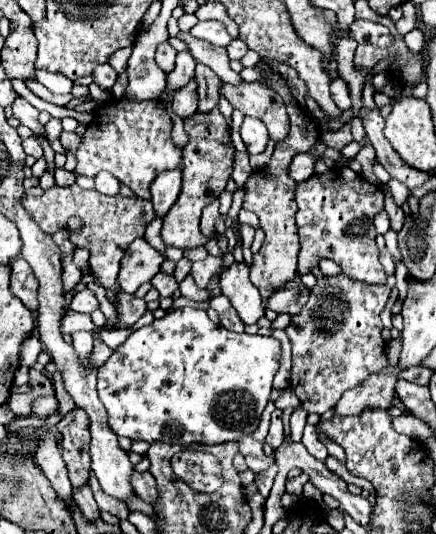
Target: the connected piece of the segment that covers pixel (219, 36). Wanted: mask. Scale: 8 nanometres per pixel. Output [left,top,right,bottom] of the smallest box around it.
[191,20,231,48]

